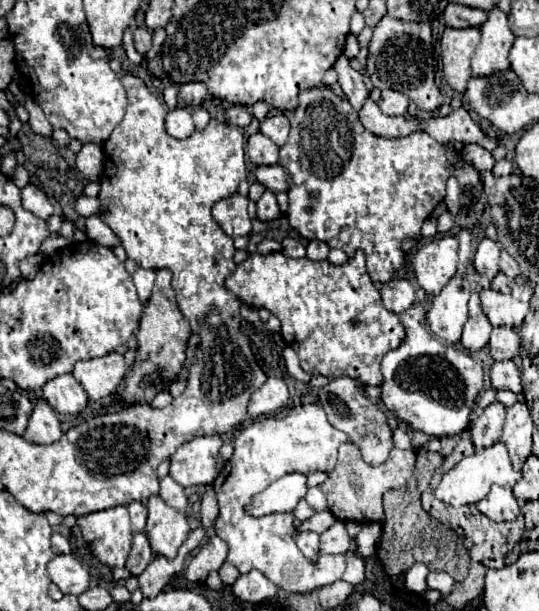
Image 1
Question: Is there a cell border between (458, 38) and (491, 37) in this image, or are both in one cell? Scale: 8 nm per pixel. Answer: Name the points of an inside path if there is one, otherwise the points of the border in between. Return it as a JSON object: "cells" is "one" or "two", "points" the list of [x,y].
{"cells":"two","points":[[473,76],[471,72],[471,60],[474,56],[476,47],[480,44],[480,27]]}

